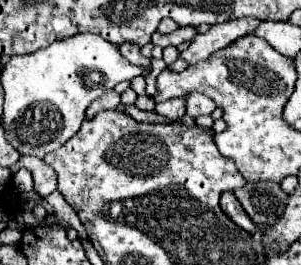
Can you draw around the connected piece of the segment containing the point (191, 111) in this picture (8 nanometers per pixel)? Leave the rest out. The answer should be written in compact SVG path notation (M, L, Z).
M189 93L187 95L187 115L191 115L191 117L211 115L215 107L217 105L211 99L207 99L205 95L201 95L201 93Z

